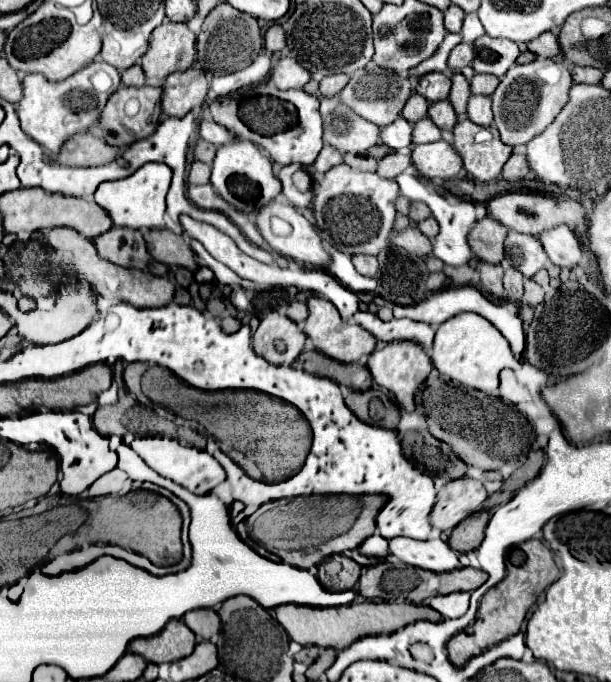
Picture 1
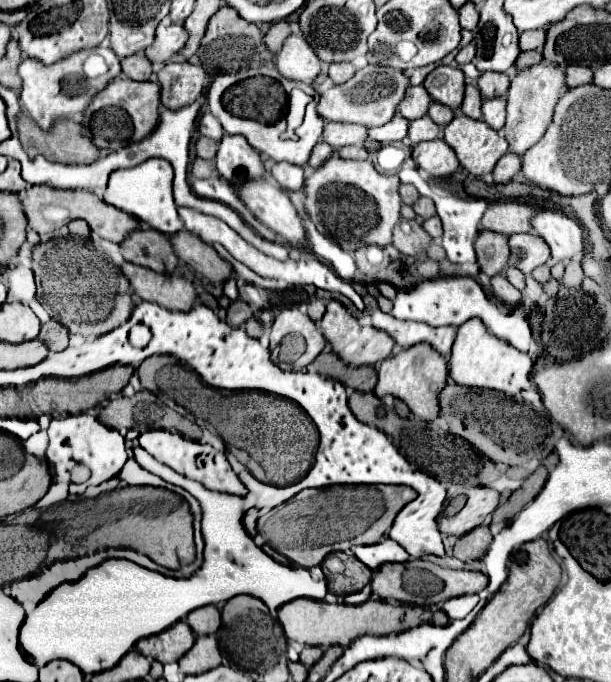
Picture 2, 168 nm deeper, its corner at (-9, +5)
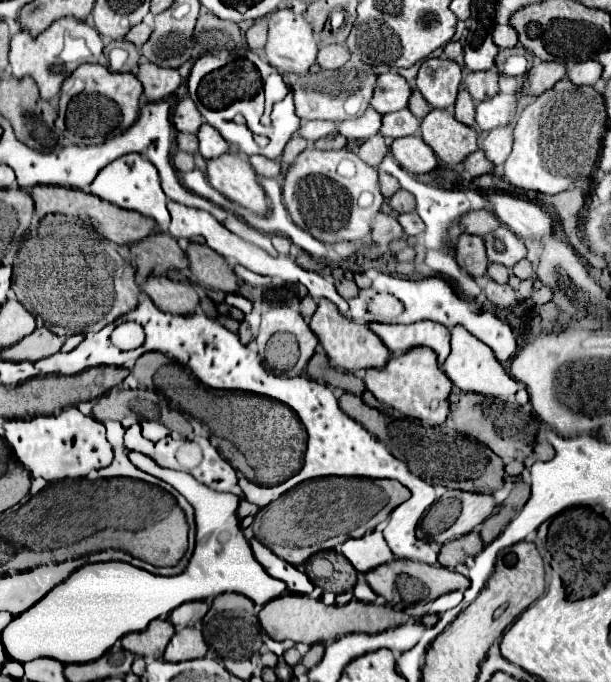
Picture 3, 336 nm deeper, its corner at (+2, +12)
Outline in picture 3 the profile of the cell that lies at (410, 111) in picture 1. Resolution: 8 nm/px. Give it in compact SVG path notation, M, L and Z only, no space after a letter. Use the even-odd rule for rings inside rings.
M387 72L387 74L381 74L377 80L377 88L375 88L371 106L379 114L397 112L397 110L407 108L409 96L411 96L409 82L397 72Z

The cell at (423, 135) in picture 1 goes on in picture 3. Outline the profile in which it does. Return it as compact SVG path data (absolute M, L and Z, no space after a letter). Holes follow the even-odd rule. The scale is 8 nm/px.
M409 108L399 110L399 112L391 112L383 116L383 126L381 126L381 134L385 138L403 138L403 136L411 136L411 134L419 134L419 118L413 116L409 112Z

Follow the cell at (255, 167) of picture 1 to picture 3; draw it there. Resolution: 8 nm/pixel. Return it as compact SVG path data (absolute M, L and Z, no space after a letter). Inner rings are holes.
M203 124L199 128L197 138L199 138L199 152L201 152L201 156L205 160L219 158L219 156L223 156L223 154L229 152L227 140L213 126L209 126L209 124Z

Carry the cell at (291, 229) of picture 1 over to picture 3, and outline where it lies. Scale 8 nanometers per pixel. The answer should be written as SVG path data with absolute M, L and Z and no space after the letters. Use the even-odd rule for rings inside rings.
M225 154L217 160L207 160L207 176L213 188L217 188L229 200L245 206L253 214L267 214L269 206L265 192L257 182L257 174L253 166L241 160L237 154Z

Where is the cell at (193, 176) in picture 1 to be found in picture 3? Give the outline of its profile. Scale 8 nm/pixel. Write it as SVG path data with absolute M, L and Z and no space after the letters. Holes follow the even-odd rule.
M177 152L173 156L173 166L183 174L183 172L189 172L195 168L193 164L193 154L187 154L187 152Z

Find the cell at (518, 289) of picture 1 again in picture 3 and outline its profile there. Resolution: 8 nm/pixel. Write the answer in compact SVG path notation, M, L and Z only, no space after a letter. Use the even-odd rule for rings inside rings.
M489 264L487 276L493 278L495 282L499 282L499 284L505 284L509 280L509 270L505 266L501 266L501 264Z

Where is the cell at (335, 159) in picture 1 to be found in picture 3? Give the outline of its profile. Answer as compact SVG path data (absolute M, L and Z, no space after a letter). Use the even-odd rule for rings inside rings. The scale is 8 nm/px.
M293 136L293 140L289 140L289 144L285 146L285 152L283 152L283 156L281 156L281 162L293 164L293 160L295 160L307 146L309 146L309 142L307 142L305 138Z

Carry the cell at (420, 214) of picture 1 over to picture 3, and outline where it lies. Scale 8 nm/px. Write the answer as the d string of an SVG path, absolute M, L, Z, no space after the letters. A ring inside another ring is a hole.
M399 190L397 194L393 194L389 198L389 206L393 210L397 210L399 214L401 212L411 212L411 210L415 210L415 196L411 192L407 192L407 190Z

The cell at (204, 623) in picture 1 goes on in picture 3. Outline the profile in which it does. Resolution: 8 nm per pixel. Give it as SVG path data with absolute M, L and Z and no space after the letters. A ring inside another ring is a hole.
M185 602L169 614L169 620L175 624L175 628L195 626L203 620L207 610L209 610L207 602Z

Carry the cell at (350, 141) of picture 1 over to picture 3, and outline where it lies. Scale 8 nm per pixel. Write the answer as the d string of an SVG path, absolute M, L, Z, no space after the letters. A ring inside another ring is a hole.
M305 120L301 122L301 128L299 128L299 136L303 136L309 142L315 142L335 132L337 132L337 124L327 122L327 120Z

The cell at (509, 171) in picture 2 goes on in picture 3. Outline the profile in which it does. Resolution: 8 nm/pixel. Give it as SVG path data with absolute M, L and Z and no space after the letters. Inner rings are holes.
M477 150L473 154L467 156L467 160L463 162L463 168L475 178L475 176L481 176L481 174L491 174L495 170L495 166L491 164L491 160L487 160L485 152L483 150Z

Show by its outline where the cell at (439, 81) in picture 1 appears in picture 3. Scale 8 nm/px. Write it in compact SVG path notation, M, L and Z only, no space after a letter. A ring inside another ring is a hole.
M427 58L417 74L417 90L433 108L451 108L461 84L461 68L447 58Z

